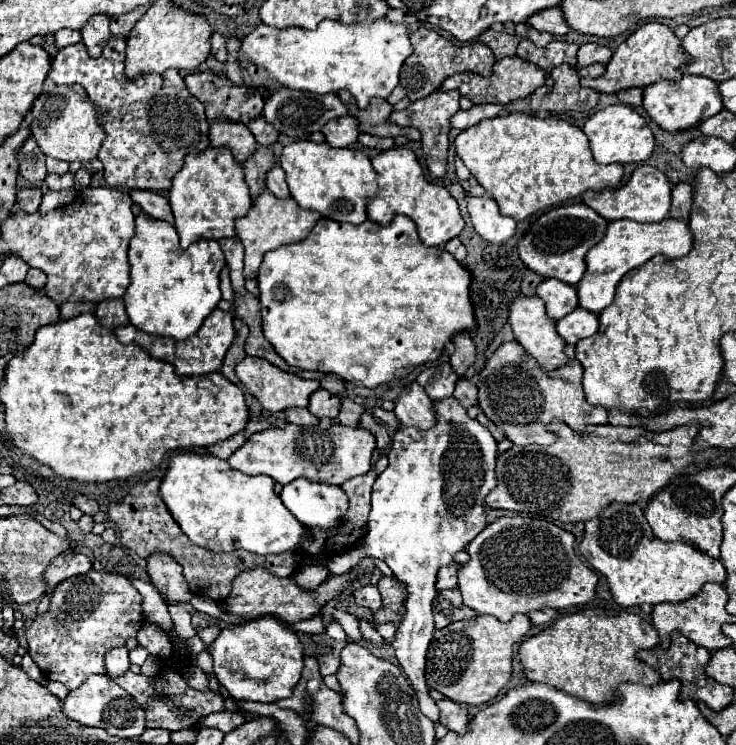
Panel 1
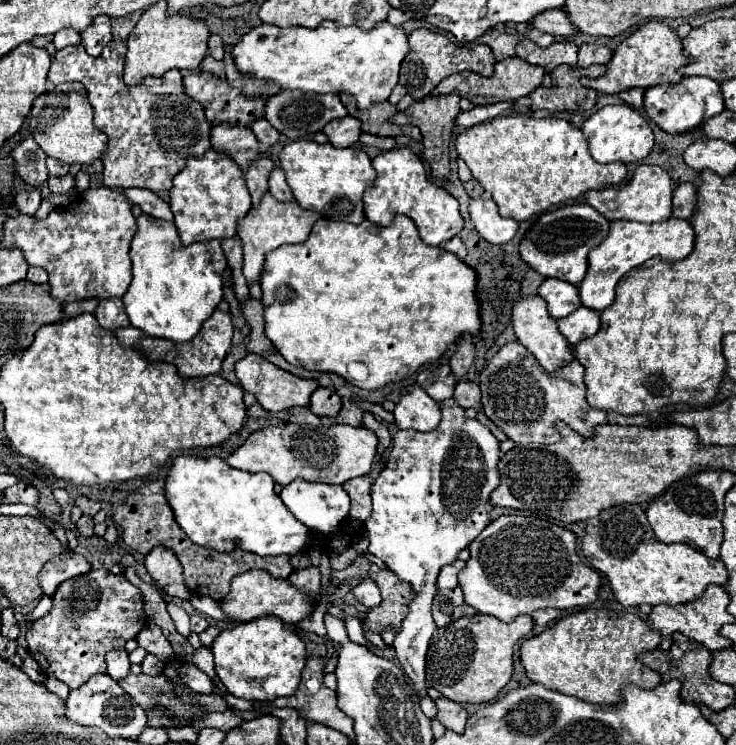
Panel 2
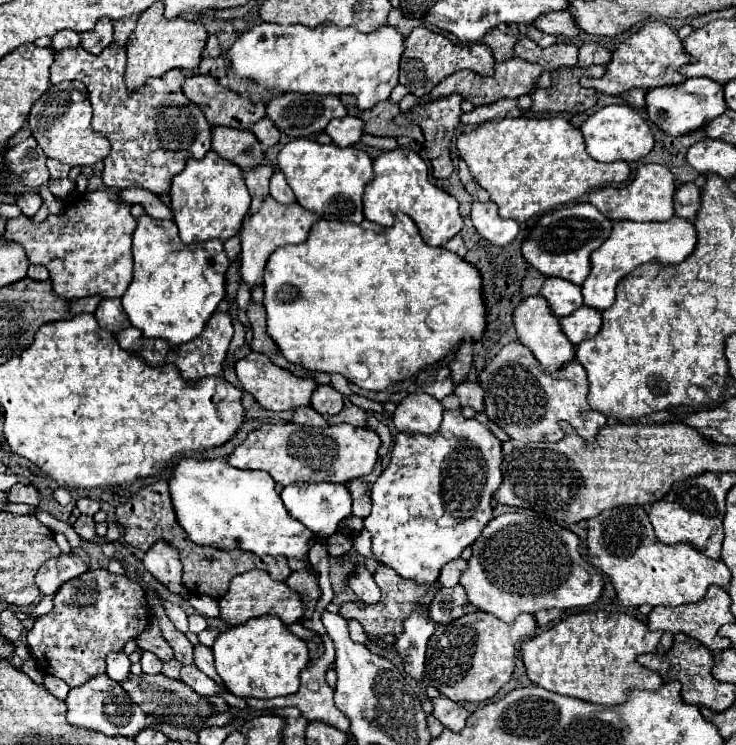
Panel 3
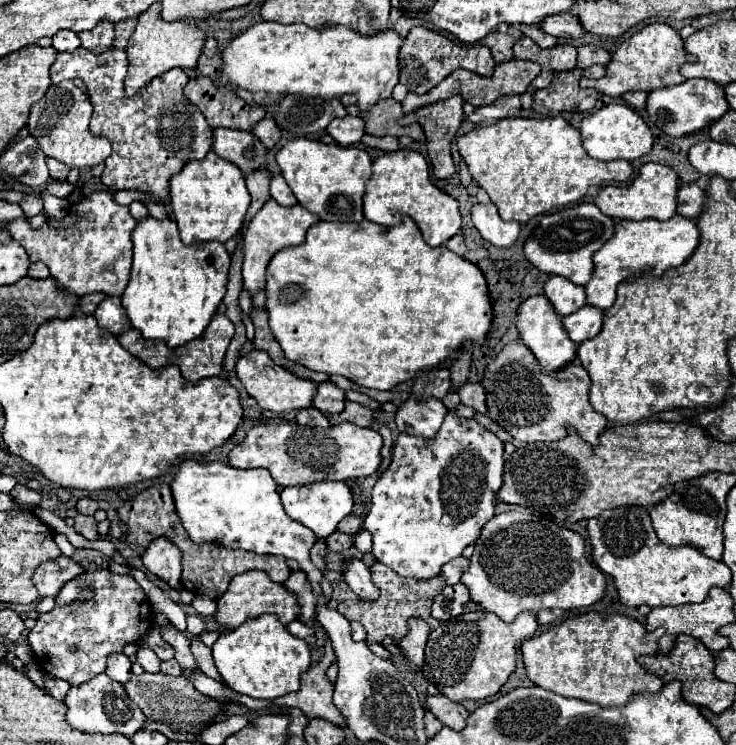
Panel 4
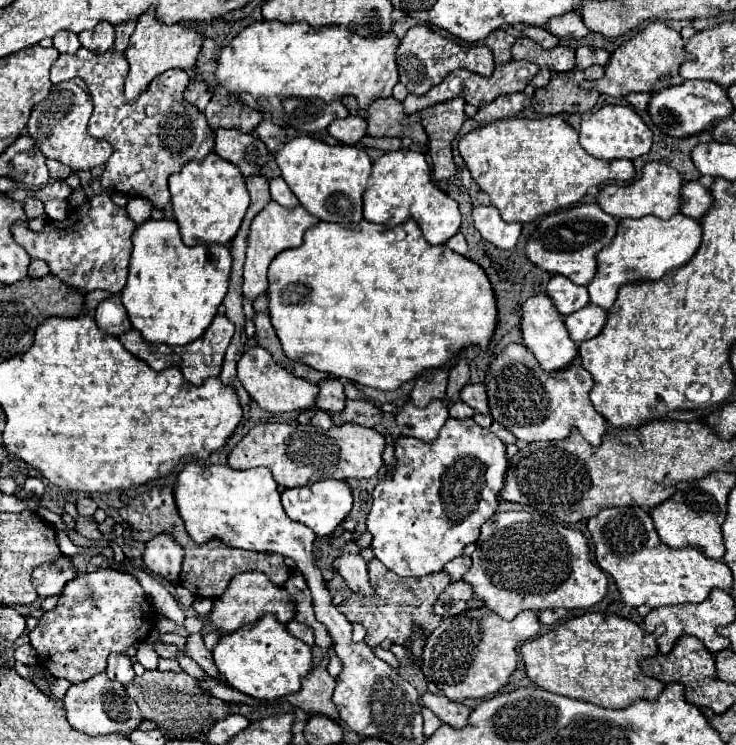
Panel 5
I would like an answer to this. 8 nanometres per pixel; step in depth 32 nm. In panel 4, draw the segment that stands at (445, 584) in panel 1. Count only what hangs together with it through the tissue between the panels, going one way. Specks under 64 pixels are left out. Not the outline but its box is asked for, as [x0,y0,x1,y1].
[442,556,470,586]

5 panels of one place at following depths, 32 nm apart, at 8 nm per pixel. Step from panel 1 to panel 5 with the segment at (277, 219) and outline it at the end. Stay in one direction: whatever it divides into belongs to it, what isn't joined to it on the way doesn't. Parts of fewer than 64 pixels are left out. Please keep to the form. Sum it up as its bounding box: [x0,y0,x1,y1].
[244,200,320,300]

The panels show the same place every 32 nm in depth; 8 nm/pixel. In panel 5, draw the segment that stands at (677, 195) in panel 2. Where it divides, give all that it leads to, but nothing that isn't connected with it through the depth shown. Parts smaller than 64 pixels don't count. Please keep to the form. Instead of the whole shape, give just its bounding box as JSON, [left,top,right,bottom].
[680,182,712,220]

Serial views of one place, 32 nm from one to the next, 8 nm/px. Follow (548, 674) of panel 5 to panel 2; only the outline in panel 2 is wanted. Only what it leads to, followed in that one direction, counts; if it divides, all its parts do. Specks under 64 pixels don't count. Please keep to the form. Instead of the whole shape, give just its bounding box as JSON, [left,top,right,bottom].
[520,610,660,706]

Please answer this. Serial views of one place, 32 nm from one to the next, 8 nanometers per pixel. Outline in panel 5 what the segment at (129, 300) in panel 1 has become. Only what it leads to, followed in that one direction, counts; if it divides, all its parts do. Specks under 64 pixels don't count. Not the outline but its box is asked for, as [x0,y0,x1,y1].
[120,220,232,346]

